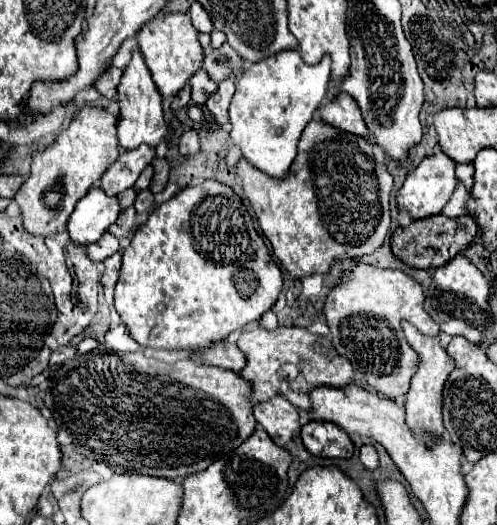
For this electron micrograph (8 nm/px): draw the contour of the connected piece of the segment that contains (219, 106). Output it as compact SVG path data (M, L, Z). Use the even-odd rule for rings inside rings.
M231 75L223 83L219 83L219 89L205 103L205 107L213 115L213 123L217 123L219 127L223 127L223 125L229 123L227 109L229 109L229 103L231 103L233 93L235 93L235 75Z

